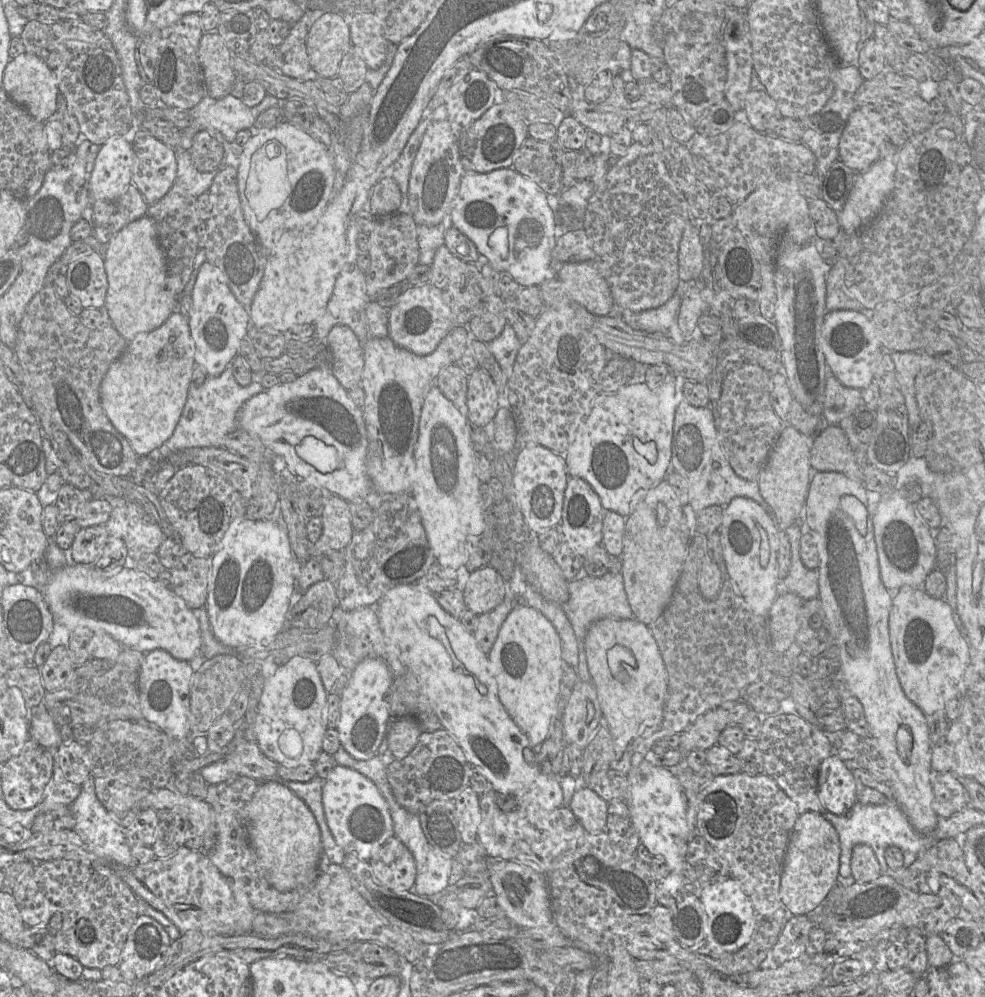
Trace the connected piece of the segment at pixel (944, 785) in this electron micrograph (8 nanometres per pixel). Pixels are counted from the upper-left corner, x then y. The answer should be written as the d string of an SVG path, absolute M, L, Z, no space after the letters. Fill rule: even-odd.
M949 772L934 773L932 787L933 809L939 818L949 818L968 806L961 778L956 775Z

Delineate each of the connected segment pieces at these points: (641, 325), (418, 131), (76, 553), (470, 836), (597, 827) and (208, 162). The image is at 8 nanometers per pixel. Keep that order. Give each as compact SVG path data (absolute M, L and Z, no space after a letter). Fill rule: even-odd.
M676 292L670 300L659 308L638 313L630 310L616 311L633 329L647 333L667 334L675 323L681 306L681 297Z
M421 119L416 129L410 135L401 154L392 165L393 172L391 177L397 182L402 194L402 204L399 212L410 212L408 205L410 171L423 135L431 122L431 120Z
M105 525L80 528L70 548L74 562L93 564L108 540L109 533Z
M468 785L455 799L456 820L463 844L477 841L480 822L480 796Z
M590 787L578 788L567 807L577 817L586 832L606 831L608 802Z
M202 130L194 136L189 152L193 165L199 172L211 172L223 163L223 149L223 145L215 137Z

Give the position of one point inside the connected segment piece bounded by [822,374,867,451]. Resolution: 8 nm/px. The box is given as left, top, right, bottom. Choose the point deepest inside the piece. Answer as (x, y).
(840, 402)

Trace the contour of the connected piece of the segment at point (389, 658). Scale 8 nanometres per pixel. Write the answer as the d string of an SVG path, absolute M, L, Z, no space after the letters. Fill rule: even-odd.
M336 607L331 617L334 624L335 642L331 654L337 662L350 673L358 663L370 657L384 660L394 677L403 674L407 668L398 660L396 654L386 644L375 607L360 607L351 611Z

